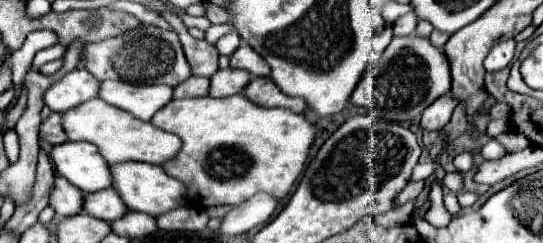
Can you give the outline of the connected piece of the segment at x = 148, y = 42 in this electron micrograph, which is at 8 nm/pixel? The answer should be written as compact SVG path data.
M141 25L125 35L103 39L101 43L89 43L83 49L85 69L99 81L117 79L131 85L169 85L175 87L191 75L189 63L183 55L179 35L173 29L159 29L155 25Z

